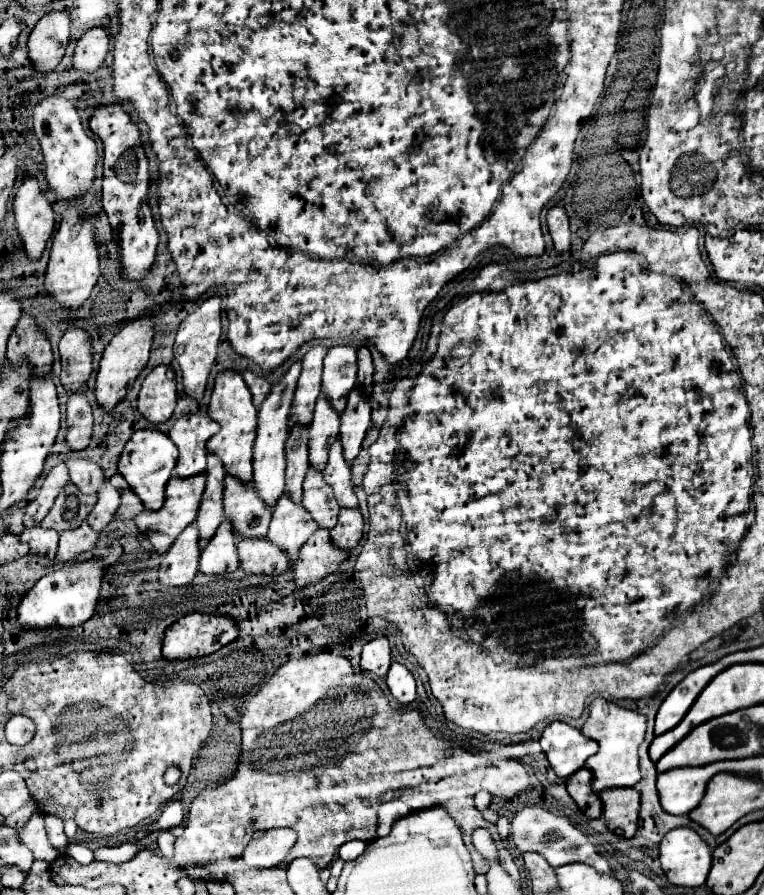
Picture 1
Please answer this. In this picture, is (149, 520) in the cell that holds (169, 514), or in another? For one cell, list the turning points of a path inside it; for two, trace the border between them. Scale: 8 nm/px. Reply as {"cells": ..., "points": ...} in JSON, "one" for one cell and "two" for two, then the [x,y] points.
{"cells":"one","points":[[159,518]]}

